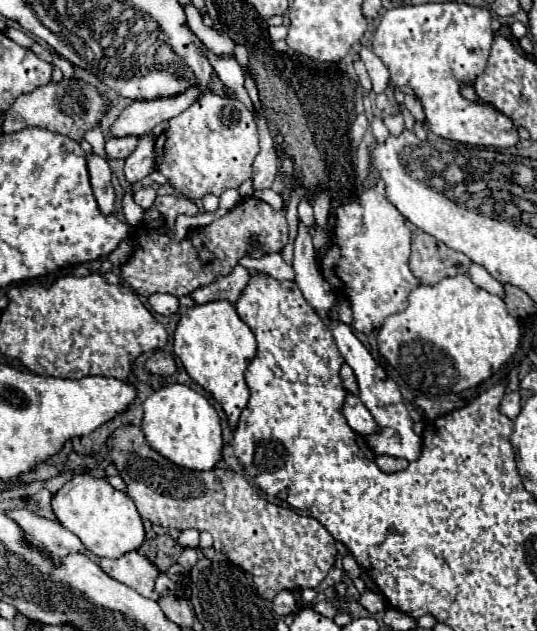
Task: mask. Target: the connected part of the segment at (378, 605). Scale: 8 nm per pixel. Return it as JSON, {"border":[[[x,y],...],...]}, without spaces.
{"border":[[[369,594],[367,596],[367,600],[365,600],[365,596],[363,596],[363,606],[369,610],[369,612],[381,612],[381,610],[385,610],[385,606],[383,606],[383,600],[377,596],[377,594]]]}

